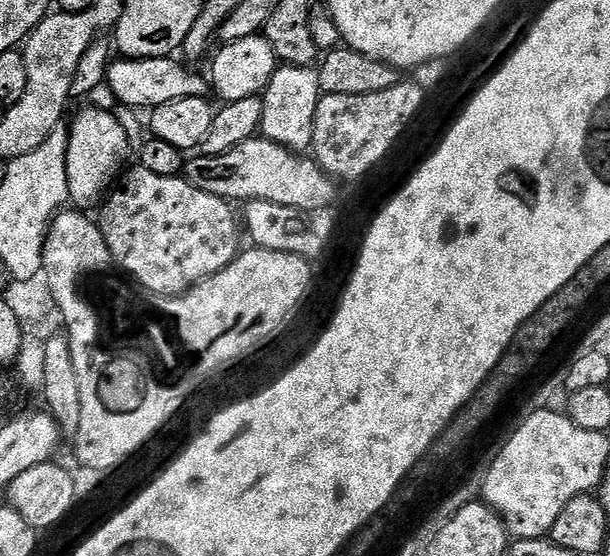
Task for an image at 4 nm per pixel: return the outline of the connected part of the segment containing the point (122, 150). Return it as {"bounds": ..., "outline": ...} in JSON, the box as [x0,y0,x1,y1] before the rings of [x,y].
{"bounds":[67,107,131,211],"outline":[[[96,107],[82,110],[73,125],[70,125],[69,133],[67,162],[69,200],[77,210],[92,211],[92,208],[95,210],[101,204],[103,197],[111,188],[117,176],[118,166],[131,154],[127,133],[113,112],[108,113]]]}

